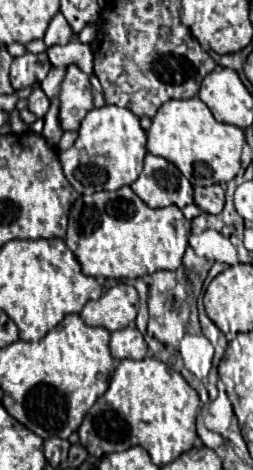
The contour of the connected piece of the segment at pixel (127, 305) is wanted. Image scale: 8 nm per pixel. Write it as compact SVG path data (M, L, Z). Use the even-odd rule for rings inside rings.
M117 284L107 290L99 300L91 300L81 310L81 318L87 326L103 326L109 332L135 324L139 296L129 284Z

